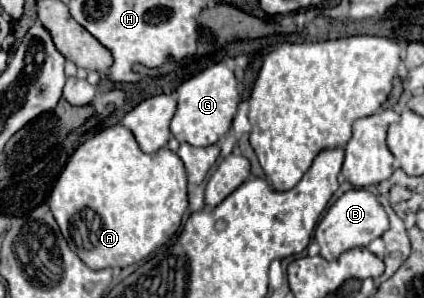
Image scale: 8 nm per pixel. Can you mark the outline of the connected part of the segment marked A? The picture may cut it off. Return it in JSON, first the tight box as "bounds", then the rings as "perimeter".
{"bounds":[49,124,189,268],"perimeter":[[[115,124],[91,136],[73,152],[51,192],[49,208],[69,248],[89,268],[125,268],[141,262],[151,252],[167,244],[179,230],[181,218],[189,208],[187,174],[183,170],[183,162],[179,162],[179,156],[175,152],[161,148],[155,154],[145,154],[139,148],[133,132],[123,124]]]}

